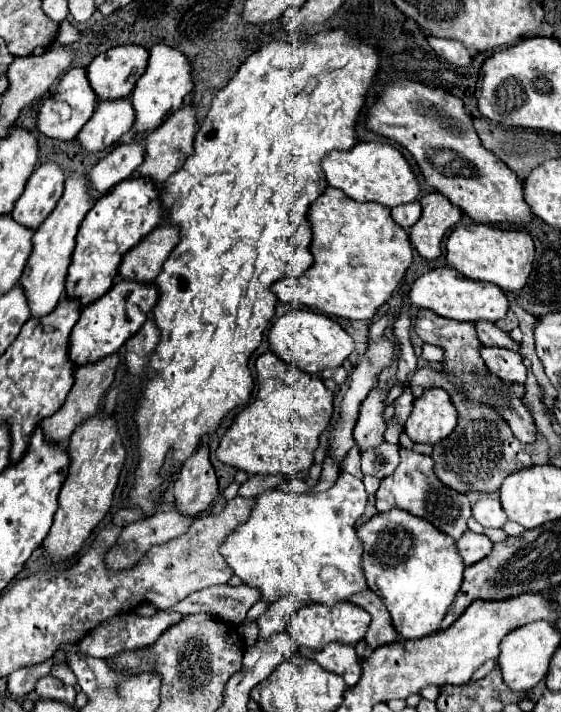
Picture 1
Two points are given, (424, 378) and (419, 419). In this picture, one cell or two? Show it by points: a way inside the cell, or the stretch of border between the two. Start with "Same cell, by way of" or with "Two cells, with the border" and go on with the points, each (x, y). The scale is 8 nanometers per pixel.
Two cells, with the border (416, 399), (421, 397), (427, 389), (445, 389), (449, 393), (453, 405), (456, 407), (458, 423), (455, 430), (449, 437), (433, 446)

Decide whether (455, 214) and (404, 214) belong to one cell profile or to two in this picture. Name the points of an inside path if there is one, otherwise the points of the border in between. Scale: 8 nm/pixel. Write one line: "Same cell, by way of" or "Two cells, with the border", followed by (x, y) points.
Two cells, with the border (408, 232), (408, 230), (421, 218), (422, 207), (418, 200)

